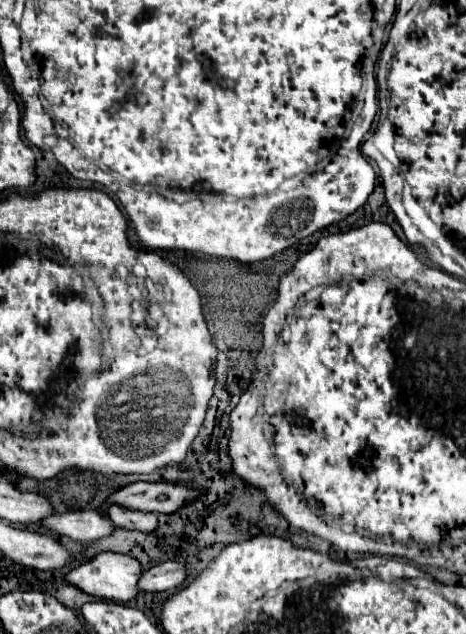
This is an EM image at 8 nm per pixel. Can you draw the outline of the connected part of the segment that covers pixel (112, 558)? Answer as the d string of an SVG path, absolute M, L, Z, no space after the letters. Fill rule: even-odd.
M108 551L108 553L96 555L92 561L86 561L84 565L72 569L66 575L66 581L70 585L76 585L78 589L82 589L88 595L94 595L94 597L100 597L100 599L106 599L106 601L128 603L140 593L140 587L138 587L140 575L142 575L142 565L140 565L138 559L134 559L130 555Z

